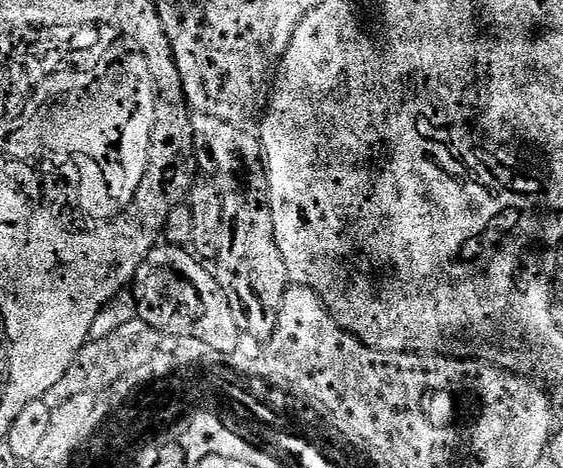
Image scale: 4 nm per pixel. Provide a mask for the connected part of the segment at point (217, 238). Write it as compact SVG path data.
M199 152L198 176L188 197L188 202L191 203L188 219L179 218L179 213L176 212L170 214L163 232L165 243L189 248L202 260L209 260L210 257L216 262L222 260L221 250L227 247L229 240L228 226L224 221L224 198L229 192L226 179L216 170L213 157Z

